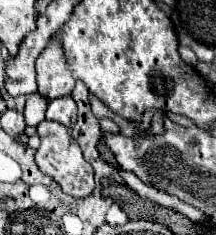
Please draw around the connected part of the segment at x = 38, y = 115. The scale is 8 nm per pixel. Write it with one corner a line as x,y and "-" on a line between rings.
39,94
29,96
27,104
25,104
25,122
27,122
27,126
37,126
39,122
43,122
45,120
45,108
47,108
47,102

